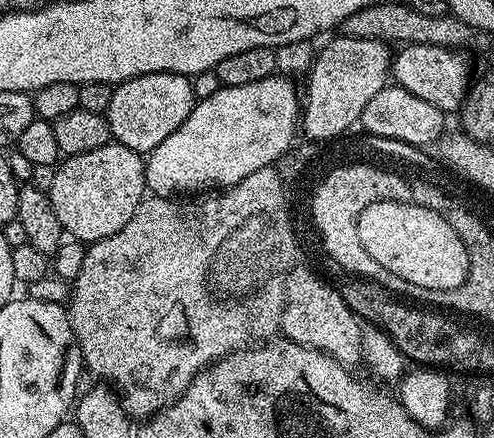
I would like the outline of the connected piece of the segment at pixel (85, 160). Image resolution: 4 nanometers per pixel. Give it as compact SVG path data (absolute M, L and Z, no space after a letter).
M111 140L105 146L92 148L92 152L63 157L57 163L48 193L62 229L71 239L87 244L99 242L112 232L120 232L132 220L132 212L147 193L146 163L143 155Z

